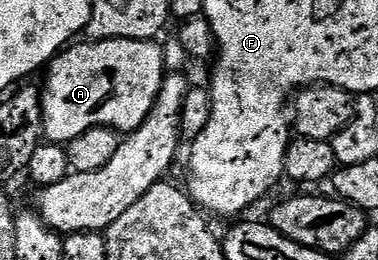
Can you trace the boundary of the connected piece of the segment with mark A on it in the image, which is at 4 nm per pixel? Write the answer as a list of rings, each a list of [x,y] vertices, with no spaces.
[[[148,40],[85,43],[75,43],[59,52],[44,72],[46,88],[41,95],[45,139],[58,146],[68,145],[93,128],[110,128],[119,134],[137,132],[162,89],[162,52],[157,43]]]

